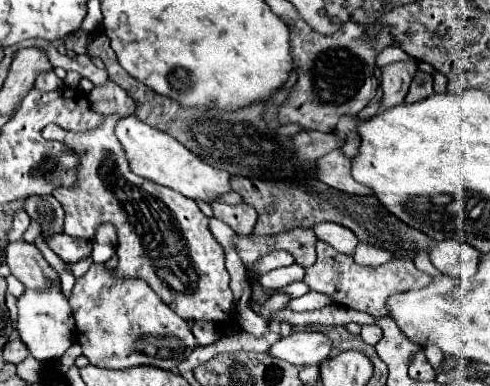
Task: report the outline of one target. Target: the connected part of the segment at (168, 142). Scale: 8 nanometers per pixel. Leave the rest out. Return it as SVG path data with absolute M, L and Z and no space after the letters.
M135 115L121 117L115 125L115 135L127 153L131 171L139 177L145 177L145 179L151 179L153 183L171 187L189 199L203 199L207 203L211 203L215 197L231 191L231 187L229 187L231 175L227 171L215 169L209 163L201 161L189 149L179 145L179 141L175 141L171 135L139 121Z

